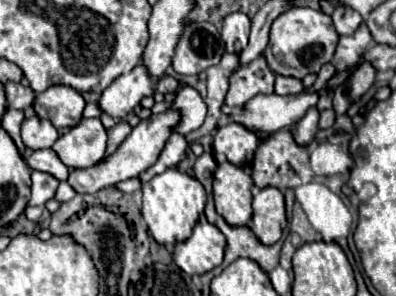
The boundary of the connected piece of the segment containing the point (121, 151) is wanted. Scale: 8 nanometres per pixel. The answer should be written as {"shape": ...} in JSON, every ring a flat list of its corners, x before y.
{"shape":[[170,108,164,110,164,112,160,112,160,114,152,114,150,118,142,120,136,128,132,128,130,136,110,156,98,160,90,168,74,168,74,170,70,170,70,176,68,176,66,182,76,192,94,194,94,192,98,192,102,188,114,186,114,184,118,184,122,180,128,180,128,178,134,178,134,176,142,174,146,168,150,168,158,160,158,156,160,156,160,152,164,148,164,142,172,134,170,130,176,126,178,120,180,120,180,116,176,114,176,110,170,110]]}

